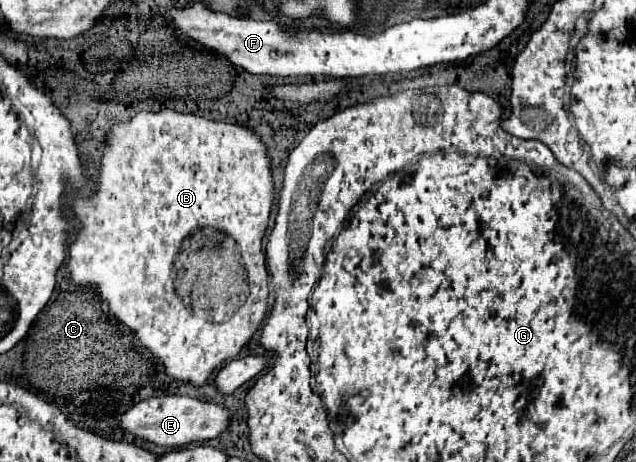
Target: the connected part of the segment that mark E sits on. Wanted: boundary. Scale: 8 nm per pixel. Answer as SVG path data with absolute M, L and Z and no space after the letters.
M161 396L161 398L149 398L133 408L129 408L125 414L121 414L119 424L121 428L129 430L131 434L155 442L159 446L183 446L189 442L201 442L217 438L221 432L229 428L231 412L225 406L213 404L213 402L201 402L197 398L189 396Z

